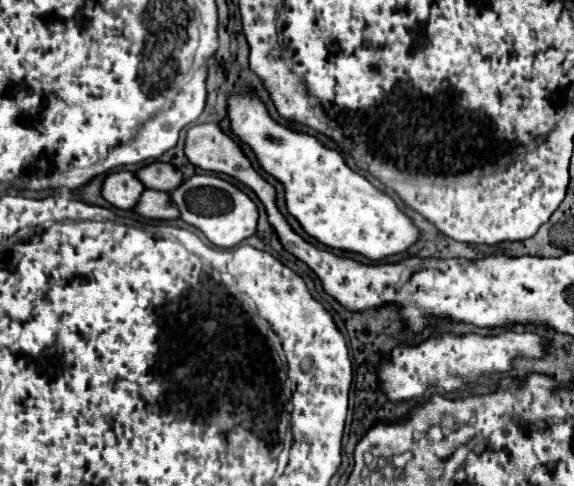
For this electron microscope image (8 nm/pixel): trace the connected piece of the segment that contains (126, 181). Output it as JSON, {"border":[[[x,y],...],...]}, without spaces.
{"border":[[[126,170],[108,174],[102,184],[104,200],[108,200],[112,206],[120,210],[132,210],[142,192],[144,186],[140,184],[140,180],[136,180],[136,176]]]}

